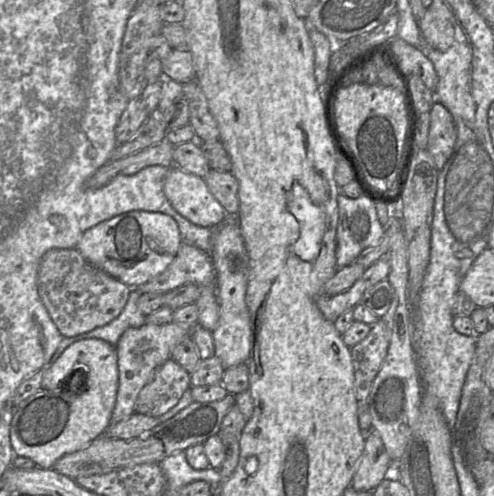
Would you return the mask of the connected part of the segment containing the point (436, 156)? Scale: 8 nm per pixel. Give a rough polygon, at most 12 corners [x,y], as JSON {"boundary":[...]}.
{"boundary":[[437,100],[430,110],[427,150],[441,171],[457,128]]}

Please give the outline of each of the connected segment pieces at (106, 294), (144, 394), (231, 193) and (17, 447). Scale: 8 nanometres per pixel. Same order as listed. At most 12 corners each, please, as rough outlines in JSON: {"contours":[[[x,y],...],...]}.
{"contours":[[[76,249],[38,264],[38,293],[64,337],[104,326],[131,288]],[[173,358],[141,389],[135,413],[159,417],[191,386]],[[231,172],[203,178],[229,216],[239,211],[239,184]],[[89,338],[14,410],[15,456],[51,469],[110,425],[116,346]]]}

